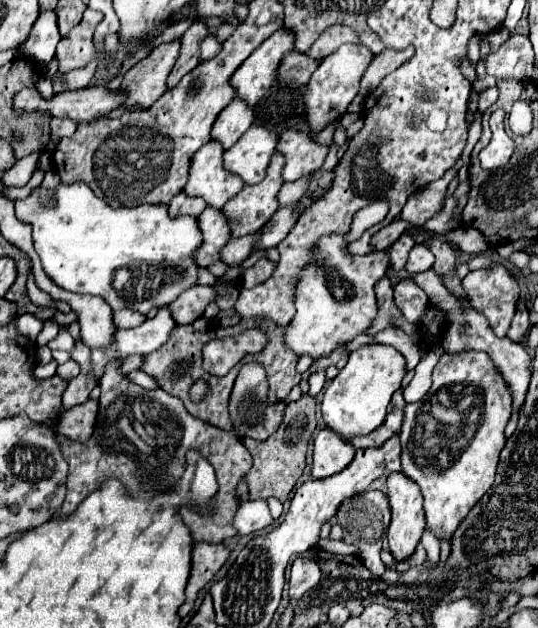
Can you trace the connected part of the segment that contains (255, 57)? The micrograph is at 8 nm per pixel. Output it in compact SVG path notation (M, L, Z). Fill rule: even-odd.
M279 29L269 39L265 39L233 73L231 87L235 89L235 97L243 99L249 107L255 107L275 81L281 55L289 51L293 51L291 31Z

